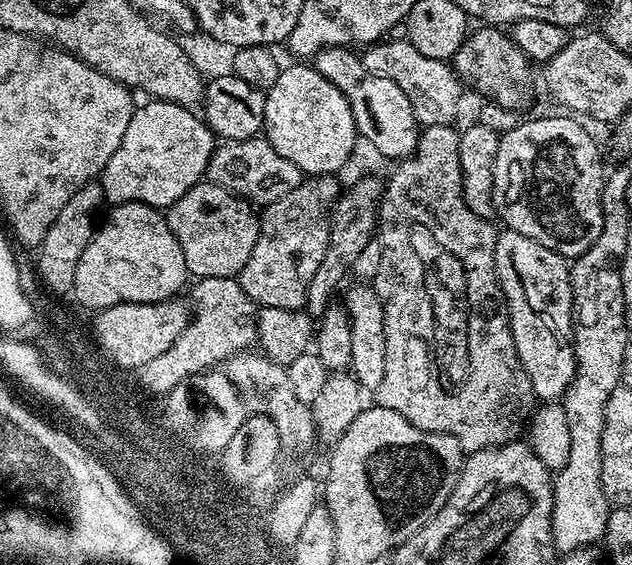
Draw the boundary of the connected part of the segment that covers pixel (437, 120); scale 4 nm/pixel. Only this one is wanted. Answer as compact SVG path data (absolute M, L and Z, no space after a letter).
M393 38L378 41L366 50L369 52L364 52L365 67L379 77L387 77L387 81L395 81L395 85L399 85L399 89L407 93L411 109L422 128L456 124L457 114L461 111L461 89L463 89L463 83L458 78L457 72L446 61L423 57L407 38Z

